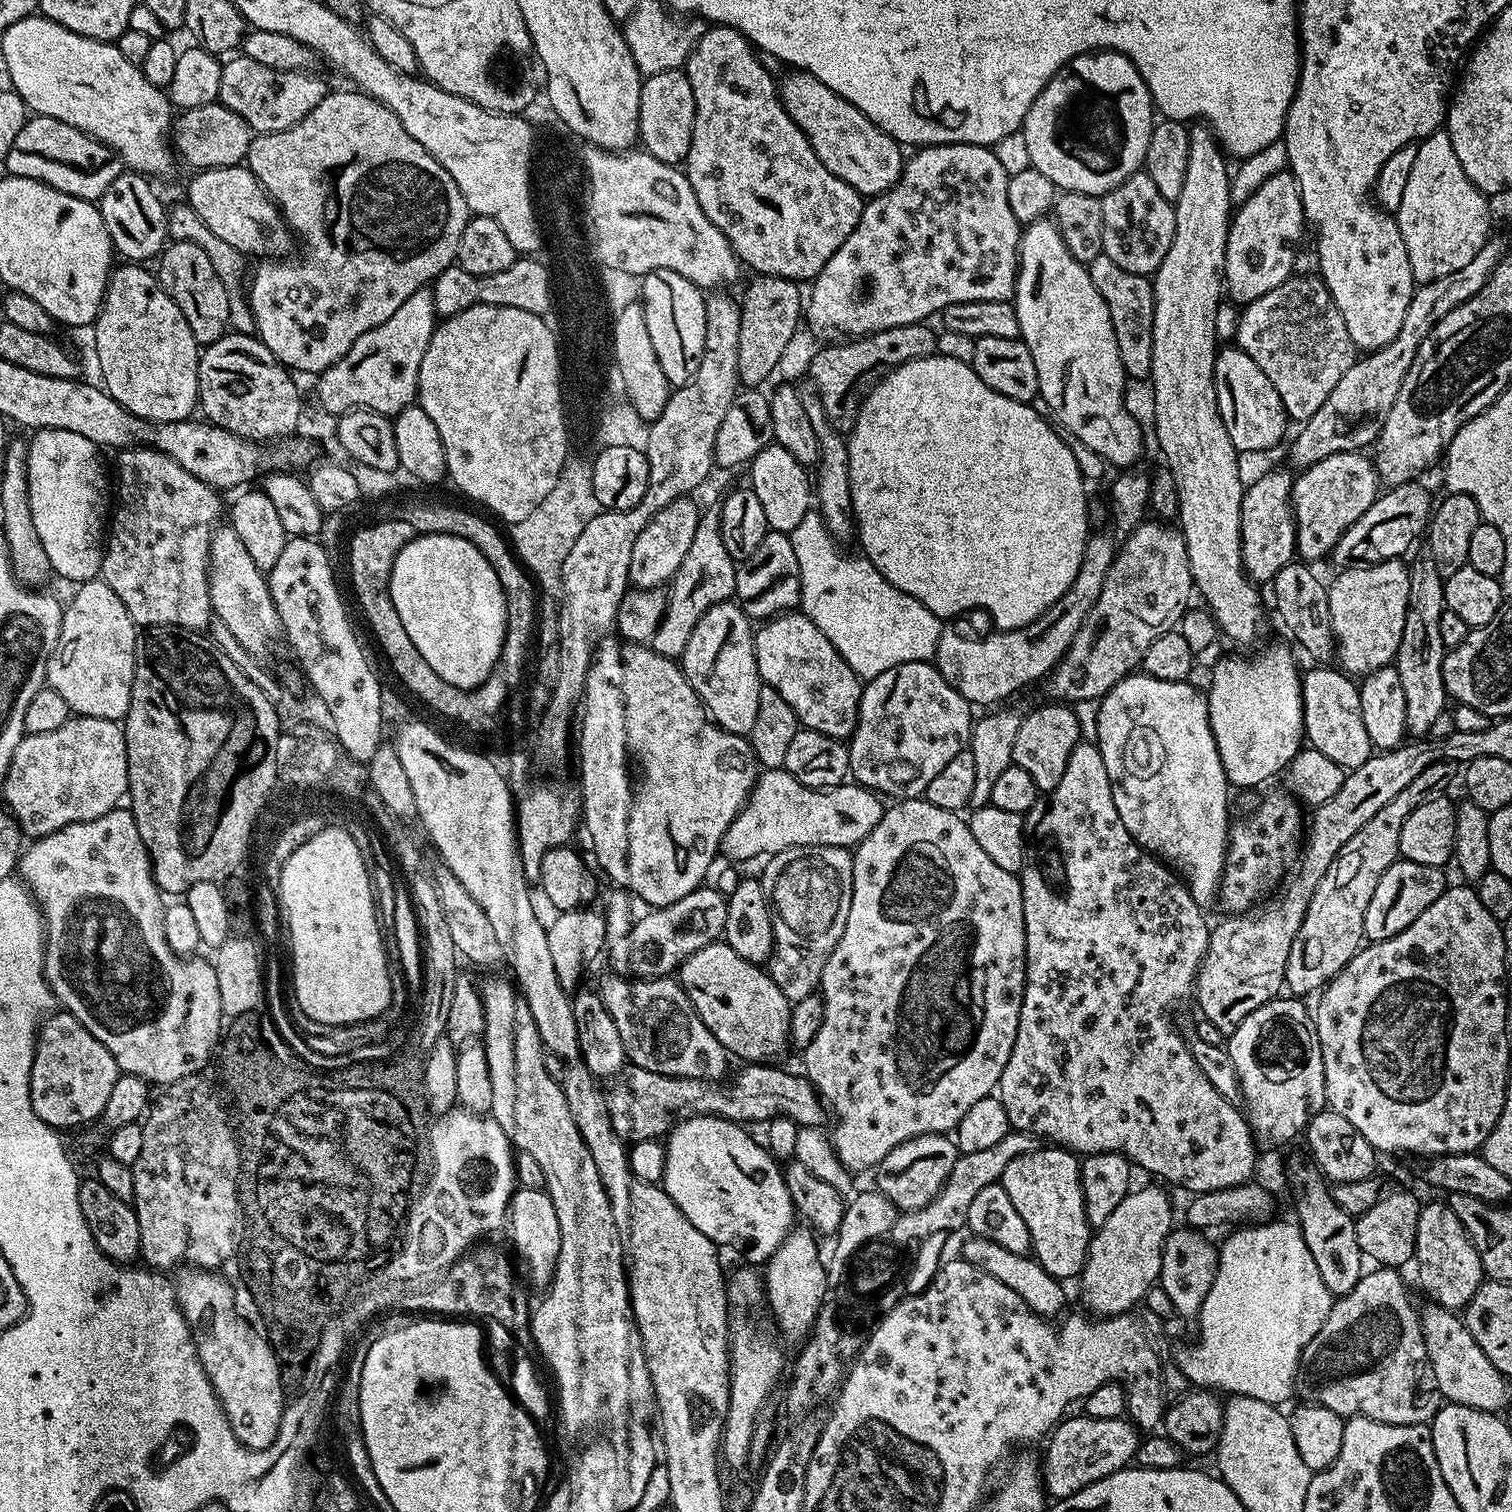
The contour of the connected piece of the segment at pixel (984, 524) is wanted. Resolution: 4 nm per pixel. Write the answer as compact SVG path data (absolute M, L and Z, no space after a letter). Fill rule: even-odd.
M933 354L893 368L883 380L872 385L868 395L862 401L855 426L846 436L848 453L850 454L850 498L852 499L852 514L856 517L855 535L858 540L860 536L859 551L871 560L872 565L882 574L882 578L886 578L886 582L898 586L898 590L910 594L910 598L918 598L918 602L922 602L926 606L926 610L930 610L938 617L956 618L961 614L968 614L971 608L985 608L992 615L993 622L996 623L993 625L1002 632L1009 632L1034 622L1047 608L1054 606L1054 602L1058 602L1058 598L1062 598L1062 594L1066 594L1066 590L1070 590L1072 577L1078 574L1078 566L1082 566L1082 554L1086 550L1090 535L1090 529L1088 529L1088 492L1084 489L1086 479L1076 464L1073 445L1059 431L1056 431L1057 433L1048 432L1047 426L1049 425L1042 422L1039 416L1033 415L1031 404L1014 402L1014 398L1006 398L1006 394L998 394L994 390L990 390L990 386L986 386L986 382L982 382L982 378L978 378L978 374L971 366L961 366L958 358L946 358L939 354Z

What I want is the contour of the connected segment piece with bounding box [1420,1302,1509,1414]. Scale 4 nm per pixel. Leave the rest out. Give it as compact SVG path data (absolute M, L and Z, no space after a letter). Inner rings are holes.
M1431 1302L1425 1305L1420 1314L1420 1325L1428 1361L1434 1370L1436 1389L1441 1397L1461 1408L1482 1410L1486 1414L1499 1413L1499 1408L1508 1400L1509 1381L1494 1366L1494 1362L1486 1358L1484 1351L1474 1342L1463 1319L1453 1309Z

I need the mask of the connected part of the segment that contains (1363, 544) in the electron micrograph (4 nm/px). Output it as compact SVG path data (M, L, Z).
M1409 482L1406 484L1397 484L1391 490L1384 490L1376 497L1376 501L1342 534L1342 538L1337 542L1335 548L1330 553L1330 560L1340 564L1336 566L1359 566L1365 562L1379 562L1382 560L1395 560L1403 557L1404 551L1415 542L1416 539L1425 535L1430 519L1430 504L1428 508L1428 492L1420 485L1420 482Z

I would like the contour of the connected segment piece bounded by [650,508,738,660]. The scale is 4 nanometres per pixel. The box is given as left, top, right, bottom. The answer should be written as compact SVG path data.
M717 509L703 511L698 529L694 532L694 540L690 549L682 558L682 563L670 581L668 588L667 614L663 616L658 630L650 638L650 646L660 656L668 659L679 659L686 648L686 643L693 634L697 620L712 605L731 599L736 593L737 563L723 545L720 526L720 515Z

